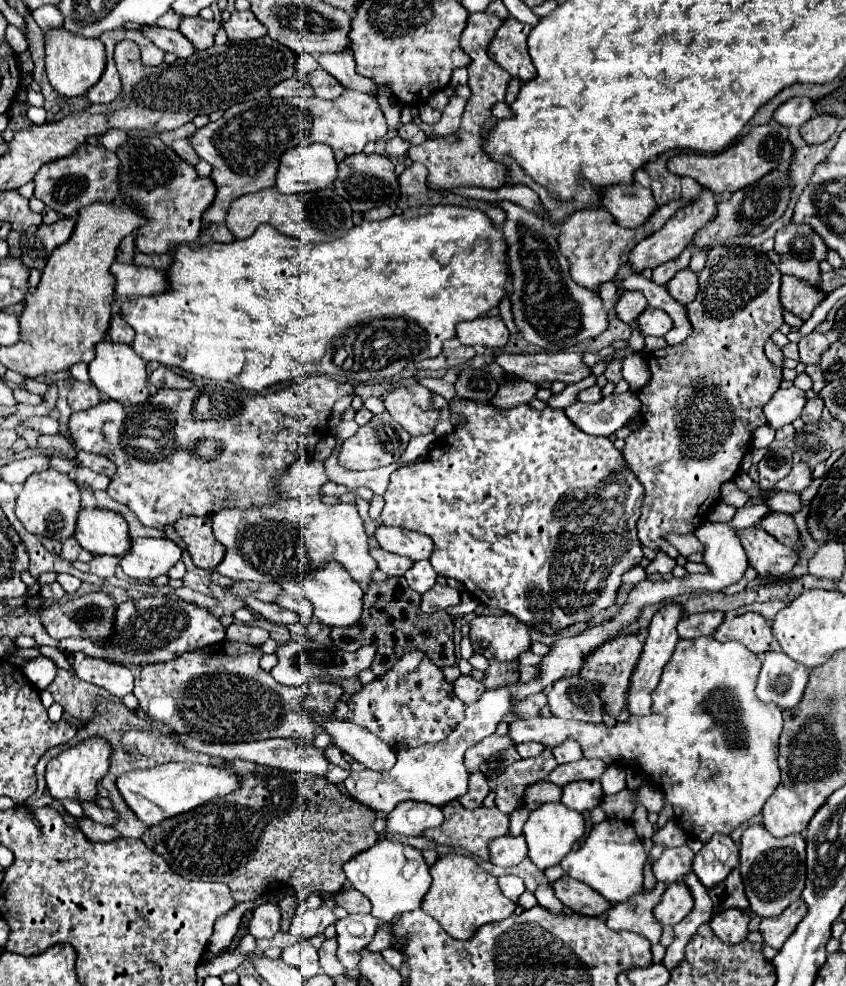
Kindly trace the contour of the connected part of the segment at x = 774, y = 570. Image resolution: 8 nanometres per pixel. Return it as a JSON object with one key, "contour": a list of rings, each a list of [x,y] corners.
{"contour":[[[744,528],[738,532],[738,536],[746,550],[748,564],[760,576],[788,574],[798,562],[798,554],[792,548],[780,544],[774,536],[768,536],[768,532],[764,532],[762,528]]]}

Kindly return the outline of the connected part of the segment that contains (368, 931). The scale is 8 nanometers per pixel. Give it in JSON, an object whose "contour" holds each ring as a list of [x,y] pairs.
{"contour":[[[348,914],[336,922],[338,960],[346,970],[358,970],[360,950],[374,938],[378,920],[372,914]]]}

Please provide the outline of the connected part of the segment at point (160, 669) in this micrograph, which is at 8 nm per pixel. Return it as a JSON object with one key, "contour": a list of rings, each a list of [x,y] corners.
{"contour":[[[218,642],[196,652],[186,652],[176,660],[142,666],[134,678],[134,694],[140,708],[160,724],[166,724],[174,734],[190,736],[204,742],[250,742],[266,738],[302,738],[312,742],[320,726],[312,724],[310,712],[330,714],[342,696],[342,688],[328,680],[310,680],[302,686],[284,686],[272,678],[270,672],[260,668],[260,648],[240,642]]]}

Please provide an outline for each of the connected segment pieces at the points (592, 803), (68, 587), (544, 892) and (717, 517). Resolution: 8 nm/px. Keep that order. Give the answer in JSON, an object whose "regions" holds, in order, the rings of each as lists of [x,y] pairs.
{"regions":[[[[598,780],[572,782],[562,788],[562,802],[576,812],[592,810],[600,804],[600,800],[602,800],[602,786]]],[[[58,574],[56,576],[56,582],[64,588],[66,594],[74,594],[80,588],[80,584],[82,584],[76,576],[70,576],[70,574]]],[[[540,886],[534,896],[538,898],[538,904],[548,908],[550,912],[560,914],[563,911],[563,904],[555,896],[552,886]]],[[[718,502],[710,512],[708,512],[708,520],[710,522],[730,522],[736,514],[736,508],[728,508],[728,504]]]]}

